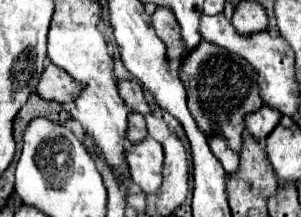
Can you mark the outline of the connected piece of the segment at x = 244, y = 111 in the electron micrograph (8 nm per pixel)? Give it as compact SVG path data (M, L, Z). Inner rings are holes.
M202 41L192 53L188 53L188 57L182 61L182 67L180 67L180 81L186 87L188 109L196 125L208 137L210 149L216 155L216 159L222 163L226 175L234 175L238 169L240 159L236 153L240 153L240 147L242 147L242 131L244 131L246 115L262 107L256 79L258 75L248 61L208 41ZM220 135L228 141L228 145L224 139L220 139Z

